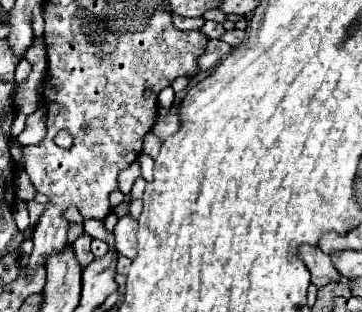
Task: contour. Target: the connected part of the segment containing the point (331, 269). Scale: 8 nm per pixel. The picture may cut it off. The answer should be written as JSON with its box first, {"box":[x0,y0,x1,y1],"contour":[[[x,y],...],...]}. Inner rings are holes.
{"box":[300,245,340,287],"contour":[[[302,245],[302,247],[300,247],[300,257],[302,257],[302,261],[306,263],[306,267],[308,267],[310,275],[312,275],[312,285],[324,287],[324,285],[328,285],[328,283],[338,281],[340,273],[338,273],[336,267],[332,265],[330,255],[322,253],[320,247]]]}

